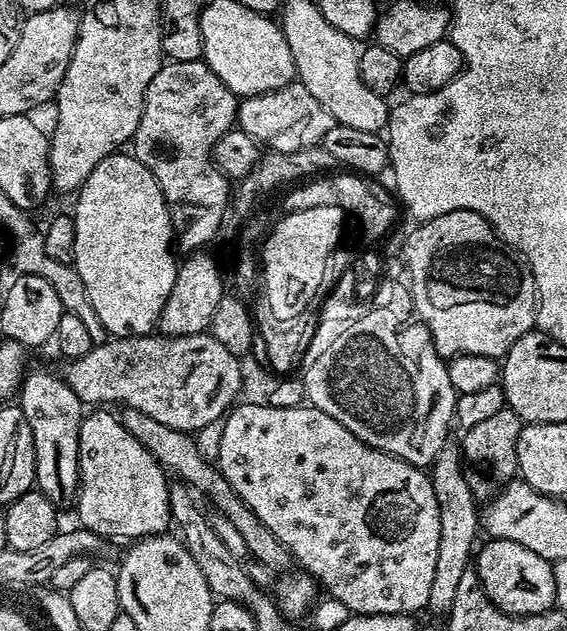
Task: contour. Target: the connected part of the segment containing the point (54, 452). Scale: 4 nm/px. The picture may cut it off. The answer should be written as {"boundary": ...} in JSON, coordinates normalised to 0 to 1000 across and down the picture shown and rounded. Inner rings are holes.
{"boundary":[[[79,583],[46,588],[44,601],[34,616],[34,645],[41,650],[41,662],[48,662],[48,675],[55,675],[55,694],[62,707],[62,732],[65,734],[63,778],[79,784],[90,797],[113,802],[127,800],[136,791],[139,764],[139,681],[146,664],[146,642],[132,618],[118,612],[118,605],[99,588],[85,590]]]}

